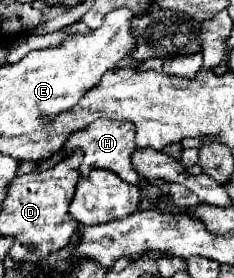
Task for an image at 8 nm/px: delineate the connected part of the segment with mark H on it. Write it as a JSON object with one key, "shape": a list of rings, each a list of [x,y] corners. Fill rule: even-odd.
{"shape":[[[98,119],[90,127],[74,133],[70,137],[70,143],[74,141],[72,149],[82,149],[84,151],[84,161],[80,163],[80,173],[88,175],[92,169],[108,169],[114,171],[122,181],[136,185],[140,175],[132,167],[132,155],[136,151],[134,143],[134,123],[130,121],[110,121],[110,119]]]}

